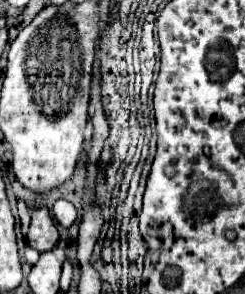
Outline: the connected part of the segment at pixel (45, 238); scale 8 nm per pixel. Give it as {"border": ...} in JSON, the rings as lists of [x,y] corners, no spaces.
{"border":[[[47,208],[31,210],[31,226],[27,234],[27,244],[37,252],[49,252],[57,246],[59,232]]]}

